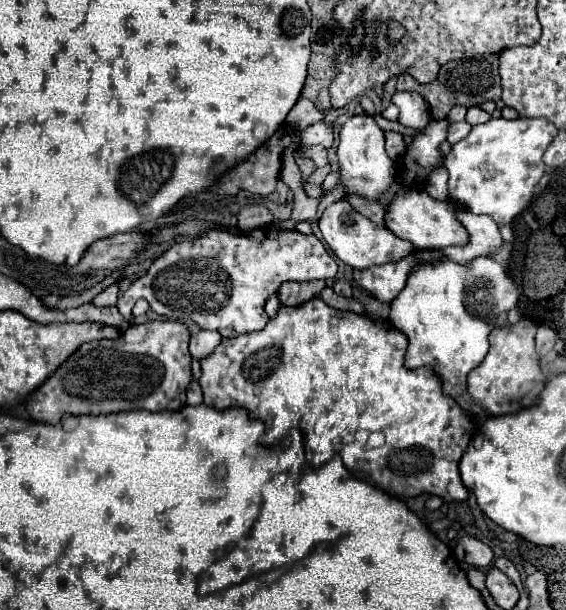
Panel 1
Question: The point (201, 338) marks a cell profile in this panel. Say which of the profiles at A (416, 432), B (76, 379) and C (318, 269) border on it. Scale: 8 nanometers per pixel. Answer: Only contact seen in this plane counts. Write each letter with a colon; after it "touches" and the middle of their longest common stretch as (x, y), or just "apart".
A: touches (212, 351)
B: touches (188, 346)
C: touches (214, 330)

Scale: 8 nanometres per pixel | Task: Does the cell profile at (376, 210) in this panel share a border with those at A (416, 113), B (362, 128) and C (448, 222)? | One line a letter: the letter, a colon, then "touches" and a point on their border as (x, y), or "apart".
A: apart
B: touches (361, 195)
C: touches (383, 217)

